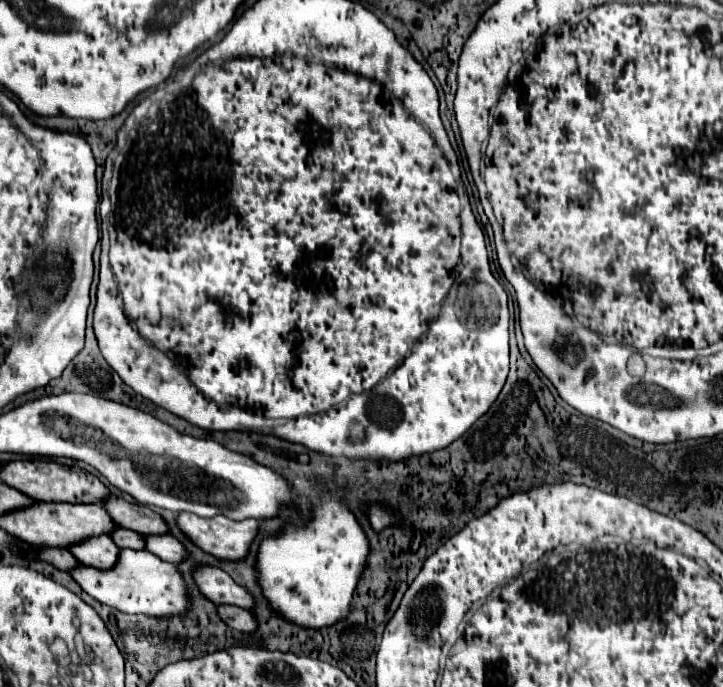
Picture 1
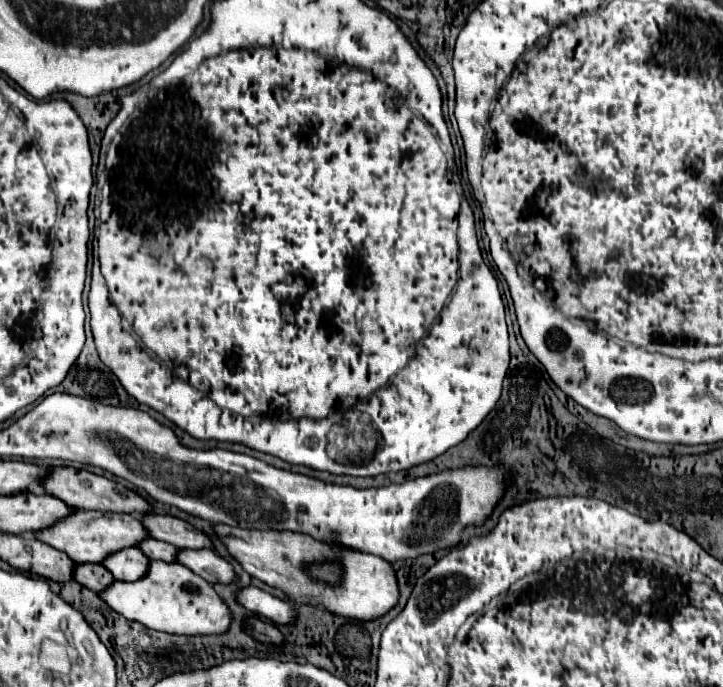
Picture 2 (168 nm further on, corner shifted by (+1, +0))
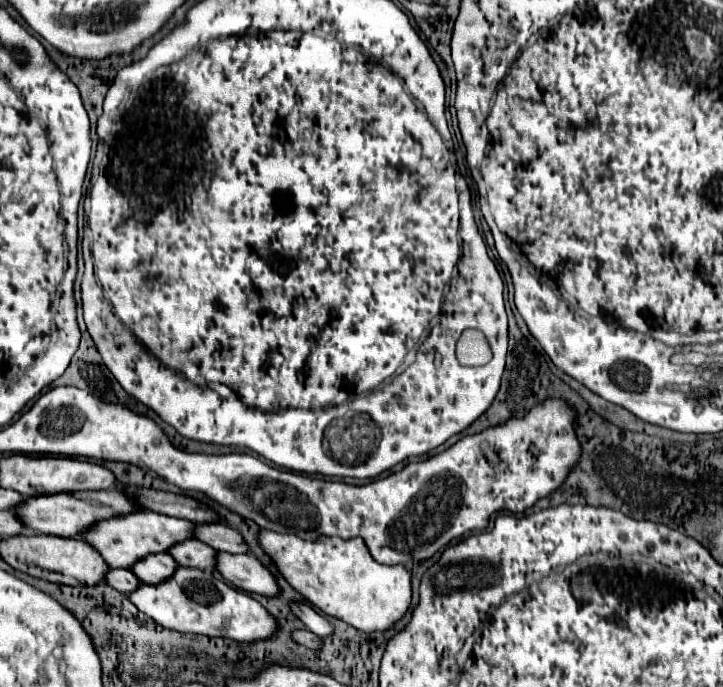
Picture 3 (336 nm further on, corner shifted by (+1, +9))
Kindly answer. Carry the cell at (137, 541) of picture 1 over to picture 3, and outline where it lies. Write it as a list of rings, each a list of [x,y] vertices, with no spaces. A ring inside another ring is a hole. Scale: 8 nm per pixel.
[[[191,539],[189,543],[177,543],[177,547],[173,547],[173,551],[169,553],[173,555],[173,559],[177,559],[181,567],[195,567],[195,569],[215,567],[217,557],[217,551],[213,547],[197,539]]]

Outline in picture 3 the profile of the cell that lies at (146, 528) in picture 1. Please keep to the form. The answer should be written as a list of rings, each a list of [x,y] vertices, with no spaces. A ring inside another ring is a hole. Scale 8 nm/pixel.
[[[203,523],[197,527],[197,539],[203,543],[209,543],[217,551],[225,553],[249,553],[249,547],[245,545],[245,539],[241,533],[229,525],[223,523]]]

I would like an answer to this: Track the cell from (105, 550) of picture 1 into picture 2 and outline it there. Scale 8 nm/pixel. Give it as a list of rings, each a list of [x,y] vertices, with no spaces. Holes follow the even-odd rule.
[[[123,548],[107,556],[101,564],[113,574],[115,580],[139,580],[145,574],[149,558],[139,548]]]

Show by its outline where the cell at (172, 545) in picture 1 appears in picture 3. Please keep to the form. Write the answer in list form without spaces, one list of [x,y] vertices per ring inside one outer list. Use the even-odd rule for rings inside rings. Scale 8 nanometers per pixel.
[[[219,553],[217,571],[237,589],[243,589],[247,593],[257,593],[265,597],[281,595],[281,587],[277,585],[275,575],[253,555]]]

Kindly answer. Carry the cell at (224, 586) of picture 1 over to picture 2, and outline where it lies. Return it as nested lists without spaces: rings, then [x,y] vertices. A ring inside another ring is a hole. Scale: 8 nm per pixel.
[[[247,586],[247,588],[241,588],[237,592],[237,602],[249,610],[249,612],[255,612],[271,622],[277,622],[277,624],[289,624],[289,620],[293,618],[293,608],[285,602],[281,602],[279,598],[255,588],[255,586]]]

